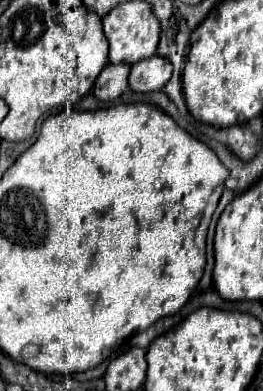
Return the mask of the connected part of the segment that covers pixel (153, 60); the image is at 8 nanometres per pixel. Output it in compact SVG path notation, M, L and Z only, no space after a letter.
M152 55L150 59L132 65L128 85L134 93L160 91L170 77L172 77L172 63L168 63L168 59L160 55Z

